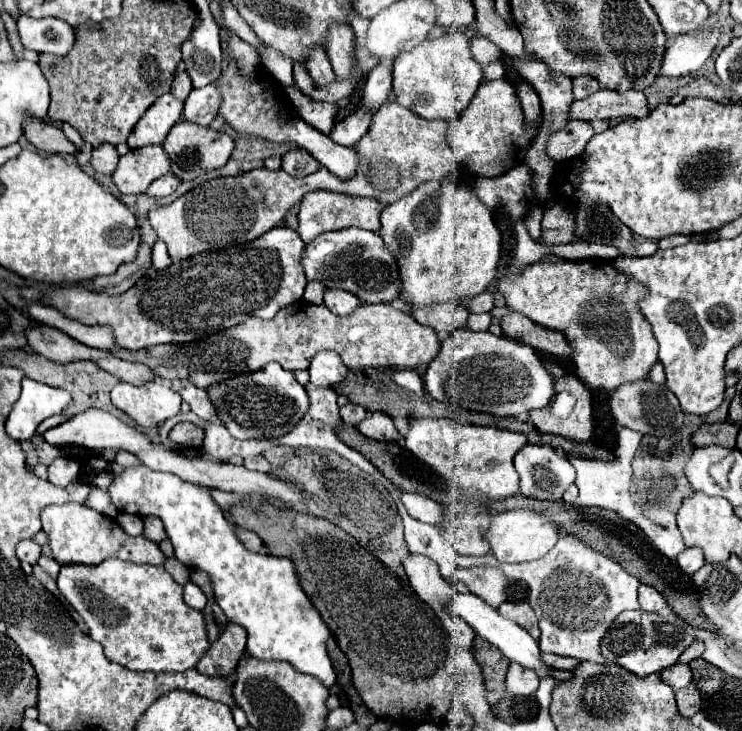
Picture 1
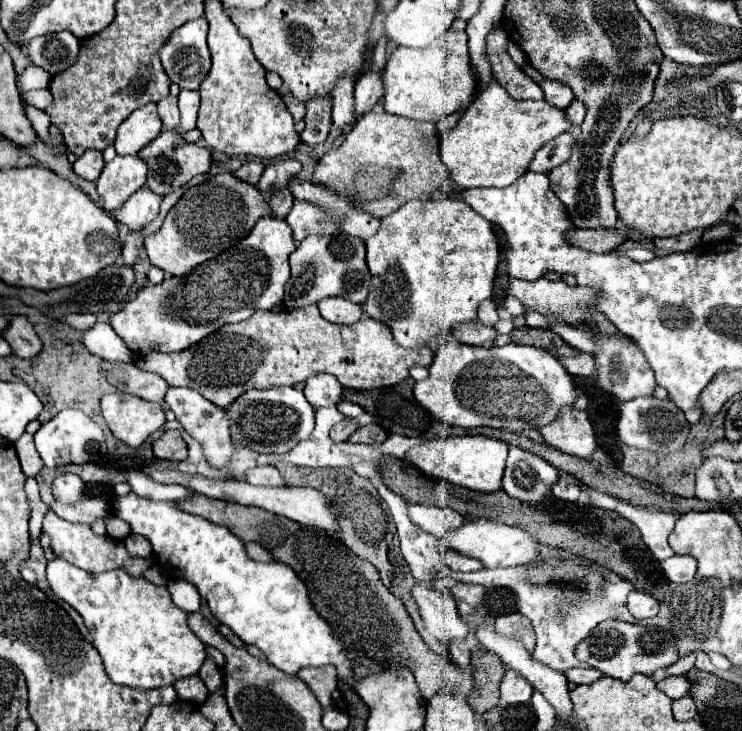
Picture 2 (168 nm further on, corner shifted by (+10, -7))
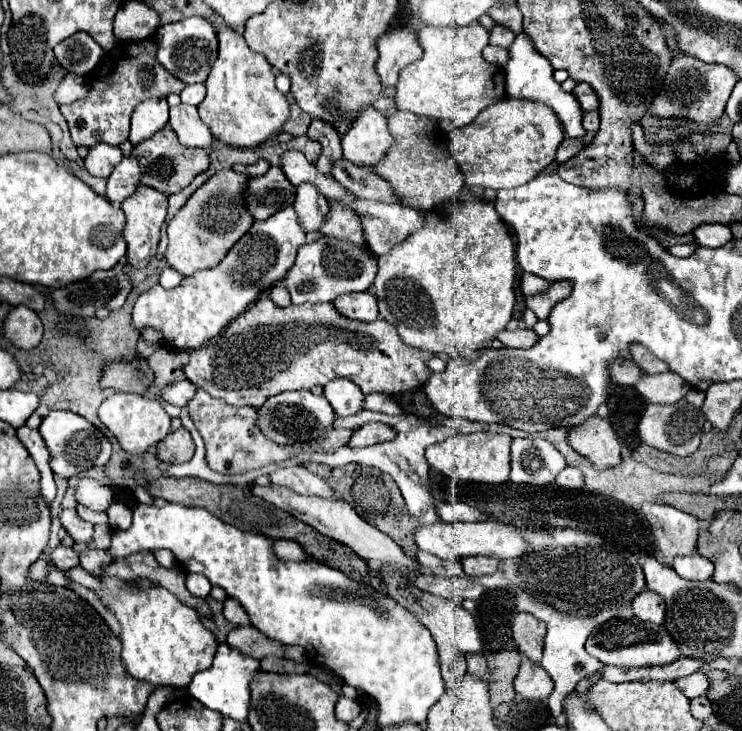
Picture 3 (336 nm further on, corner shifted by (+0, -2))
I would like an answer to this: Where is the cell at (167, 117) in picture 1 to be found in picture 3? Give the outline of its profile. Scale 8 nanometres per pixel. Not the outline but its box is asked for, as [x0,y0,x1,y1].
[129,98,169,146]

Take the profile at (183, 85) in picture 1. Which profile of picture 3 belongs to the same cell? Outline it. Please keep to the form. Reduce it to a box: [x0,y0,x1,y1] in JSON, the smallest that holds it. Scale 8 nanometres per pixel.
[169,104,213,150]

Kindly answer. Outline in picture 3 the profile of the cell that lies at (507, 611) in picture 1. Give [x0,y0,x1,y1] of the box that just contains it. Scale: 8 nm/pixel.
[511,612,545,662]

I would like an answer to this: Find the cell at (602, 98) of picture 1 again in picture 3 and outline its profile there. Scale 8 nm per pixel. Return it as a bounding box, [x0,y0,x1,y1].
[447,96,563,190]

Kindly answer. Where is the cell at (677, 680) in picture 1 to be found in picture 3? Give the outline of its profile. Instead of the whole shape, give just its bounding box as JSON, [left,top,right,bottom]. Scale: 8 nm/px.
[675,672,709,698]

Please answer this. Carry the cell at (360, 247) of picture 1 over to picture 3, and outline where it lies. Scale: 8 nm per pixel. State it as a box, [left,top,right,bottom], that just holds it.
[285,236,377,304]

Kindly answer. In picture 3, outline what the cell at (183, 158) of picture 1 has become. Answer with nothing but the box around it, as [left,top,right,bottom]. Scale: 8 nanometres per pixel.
[131,126,211,194]

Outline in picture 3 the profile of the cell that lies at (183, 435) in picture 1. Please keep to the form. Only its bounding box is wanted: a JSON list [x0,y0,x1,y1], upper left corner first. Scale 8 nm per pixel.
[157,428,195,464]

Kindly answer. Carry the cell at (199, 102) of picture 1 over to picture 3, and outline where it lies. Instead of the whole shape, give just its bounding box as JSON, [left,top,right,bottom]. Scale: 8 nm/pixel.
[181,84,205,106]

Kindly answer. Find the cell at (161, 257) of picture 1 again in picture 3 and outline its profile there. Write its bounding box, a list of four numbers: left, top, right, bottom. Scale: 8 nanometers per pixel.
[159,266,183,288]

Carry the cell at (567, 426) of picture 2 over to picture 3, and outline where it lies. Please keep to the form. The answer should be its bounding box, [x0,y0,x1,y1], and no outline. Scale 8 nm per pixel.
[567,414,619,470]

